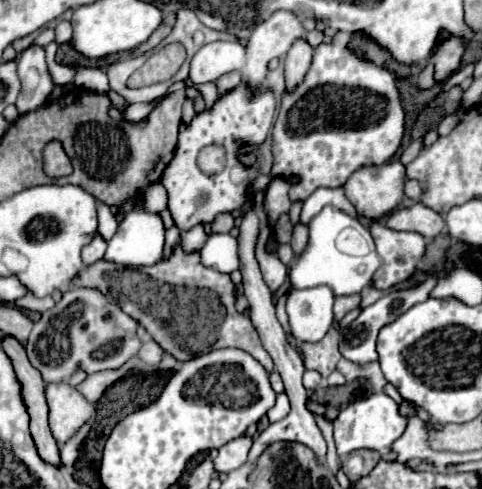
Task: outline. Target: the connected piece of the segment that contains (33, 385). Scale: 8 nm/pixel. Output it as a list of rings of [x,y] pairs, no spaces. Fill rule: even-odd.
[[[4,335],[2,337],[2,349],[8,353],[8,359],[14,365],[16,379],[20,381],[22,399],[26,405],[26,411],[30,415],[30,433],[36,443],[36,449],[40,457],[52,465],[60,465],[60,453],[58,445],[52,437],[52,431],[48,427],[48,405],[44,399],[44,381],[40,373],[30,365],[24,347],[14,339]]]

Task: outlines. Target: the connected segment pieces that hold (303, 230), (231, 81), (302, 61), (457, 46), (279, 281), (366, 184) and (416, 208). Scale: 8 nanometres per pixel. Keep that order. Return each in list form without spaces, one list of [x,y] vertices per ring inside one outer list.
[[[296,223],[294,231],[292,231],[292,239],[290,239],[290,245],[292,245],[292,249],[294,249],[296,255],[300,255],[304,251],[306,241],[308,241],[308,225]]]
[[[232,71],[232,73],[222,75],[222,77],[216,81],[218,97],[222,97],[222,95],[228,93],[228,91],[232,91],[236,85],[240,85],[240,71]]]
[[[300,37],[300,41],[294,41],[292,49],[286,55],[286,85],[288,85],[288,91],[294,89],[304,79],[310,63],[312,63],[312,55],[314,55],[314,49],[308,45],[308,41],[304,37]]]
[[[450,37],[448,41],[440,43],[436,53],[432,55],[432,61],[436,65],[436,81],[446,79],[450,73],[458,69],[462,53],[464,53],[464,41],[456,37]]]
[[[264,225],[260,229],[260,237],[258,237],[258,245],[256,245],[256,259],[258,259],[260,271],[262,271],[264,283],[270,287],[272,293],[276,293],[286,281],[286,265],[274,253],[266,251],[264,243],[268,241],[268,237],[270,237],[270,227]]]
[[[400,161],[384,165],[366,165],[356,173],[352,173],[352,177],[348,177],[348,181],[344,183],[344,193],[348,201],[352,201],[352,205],[356,207],[358,215],[368,219],[380,219],[390,211],[394,211],[404,199],[404,181],[406,175],[404,175],[404,165]]]
[[[414,203],[410,207],[402,207],[402,209],[396,209],[394,213],[390,213],[386,225],[390,229],[416,231],[416,233],[424,235],[426,239],[434,239],[436,235],[442,233],[442,229],[446,227],[446,221],[440,213],[432,211],[430,207],[426,207],[422,203]]]

